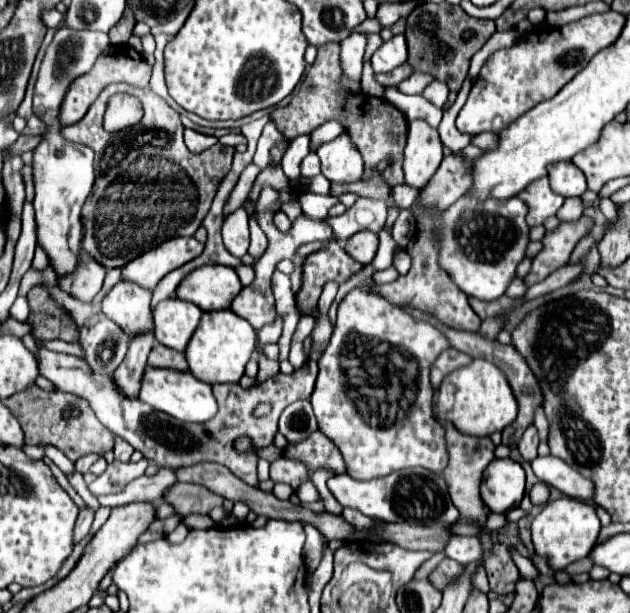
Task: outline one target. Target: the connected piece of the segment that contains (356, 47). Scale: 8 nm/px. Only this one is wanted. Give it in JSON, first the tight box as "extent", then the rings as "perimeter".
{"extent":[341,35,367,79],"perimeter":[[[351,35],[341,41],[341,65],[343,73],[351,79],[361,79],[361,59],[367,47],[367,35]]]}

